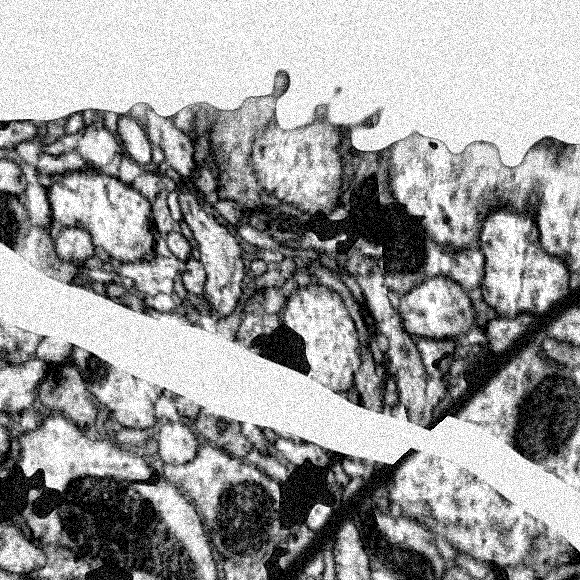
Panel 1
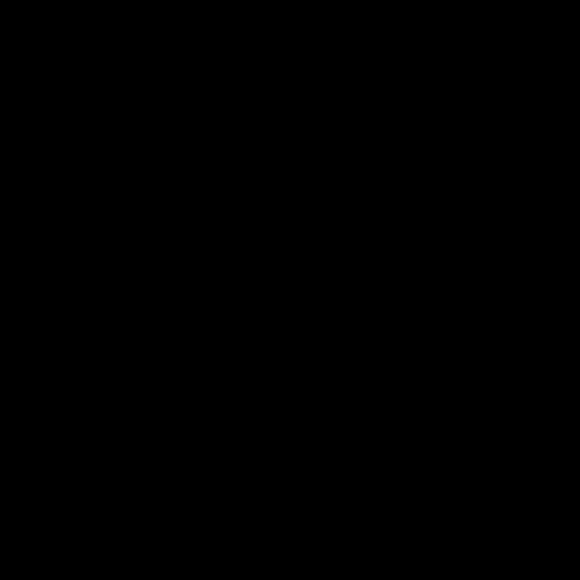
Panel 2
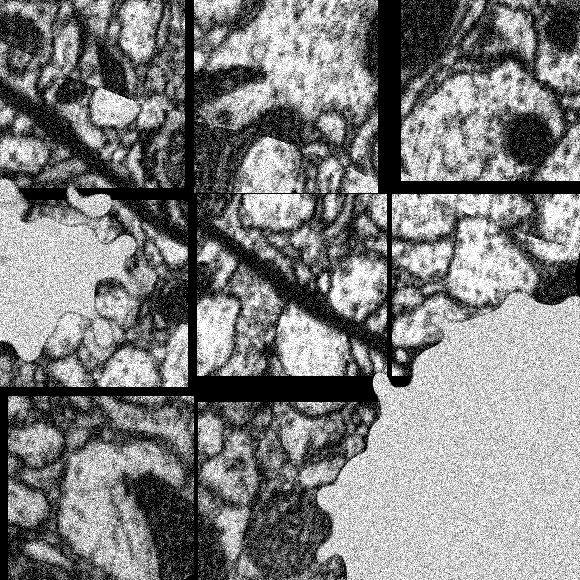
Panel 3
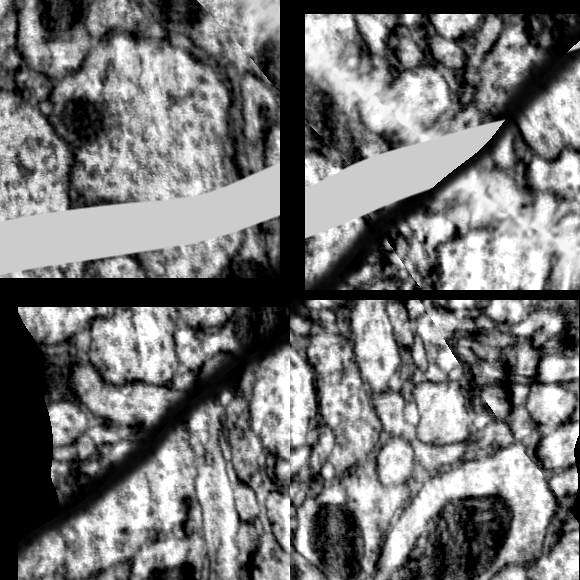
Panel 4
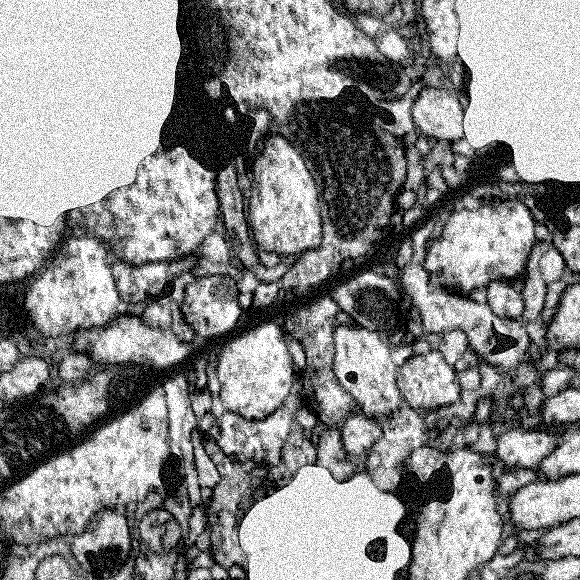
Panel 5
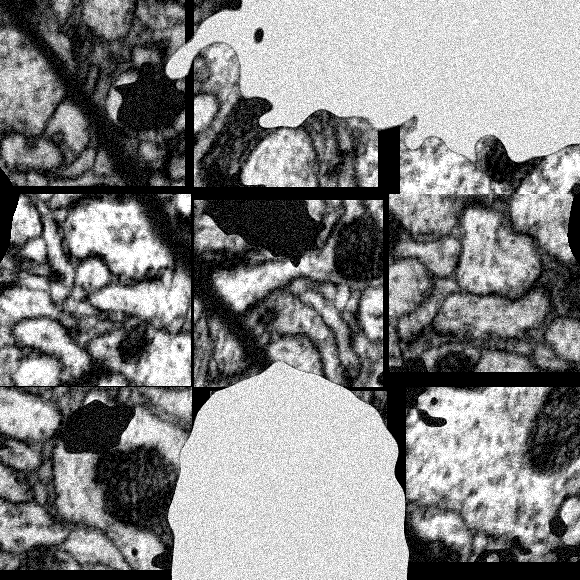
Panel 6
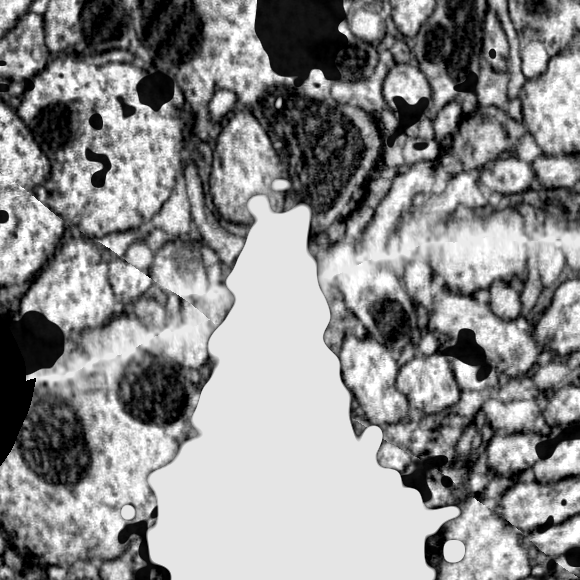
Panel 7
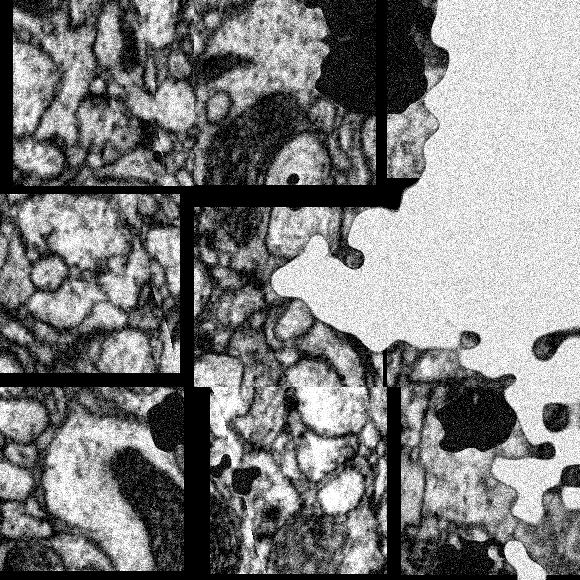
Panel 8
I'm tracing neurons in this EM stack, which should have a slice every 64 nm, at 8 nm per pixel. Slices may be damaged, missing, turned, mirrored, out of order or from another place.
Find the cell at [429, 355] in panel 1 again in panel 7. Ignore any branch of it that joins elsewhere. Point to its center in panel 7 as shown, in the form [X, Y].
[146, 310]

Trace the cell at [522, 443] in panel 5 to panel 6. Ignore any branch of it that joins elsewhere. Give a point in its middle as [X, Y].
[19, 417]

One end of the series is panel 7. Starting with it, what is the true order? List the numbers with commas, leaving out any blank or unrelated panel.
7, 5, 3, 8, 6, 4, 1

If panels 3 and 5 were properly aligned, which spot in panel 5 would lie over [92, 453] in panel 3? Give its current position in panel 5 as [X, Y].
[475, 451]

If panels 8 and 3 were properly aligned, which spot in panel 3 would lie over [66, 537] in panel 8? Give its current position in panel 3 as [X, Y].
[74, 557]

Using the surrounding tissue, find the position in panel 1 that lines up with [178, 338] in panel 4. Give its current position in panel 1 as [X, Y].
[482, 261]

